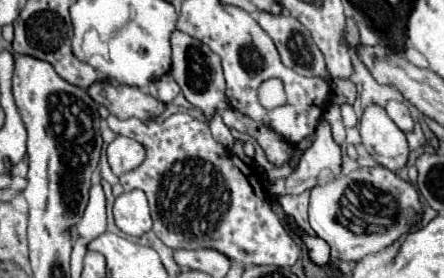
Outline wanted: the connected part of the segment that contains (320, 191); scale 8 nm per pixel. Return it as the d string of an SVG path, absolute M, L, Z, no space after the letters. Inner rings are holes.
M381 165L339 175L331 183L311 189L309 223L313 231L331 245L331 257L339 261L361 261L389 247L419 223L421 215L423 207L415 187Z

